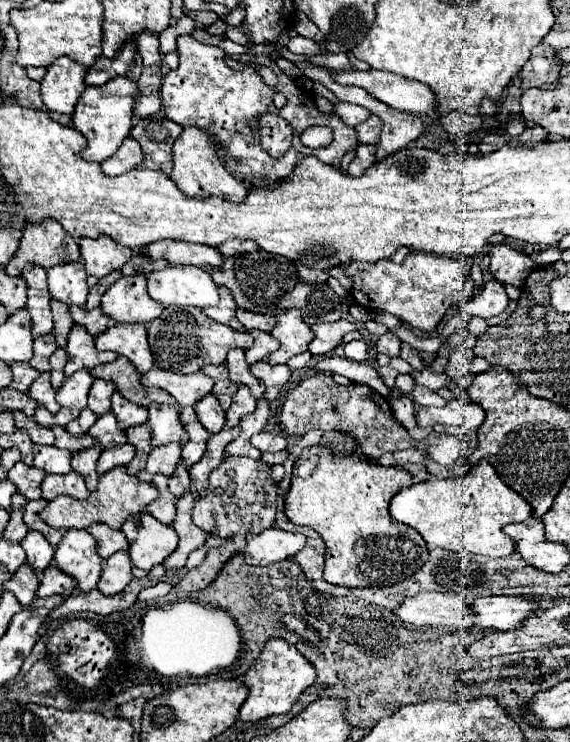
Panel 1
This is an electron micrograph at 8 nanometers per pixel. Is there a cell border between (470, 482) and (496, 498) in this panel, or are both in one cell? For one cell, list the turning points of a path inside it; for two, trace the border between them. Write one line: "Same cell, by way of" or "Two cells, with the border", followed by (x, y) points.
Same cell, by way of (484, 497)

